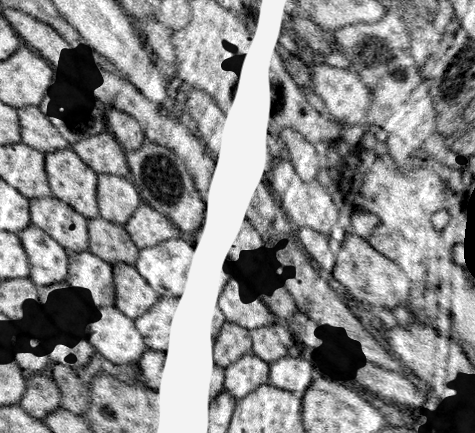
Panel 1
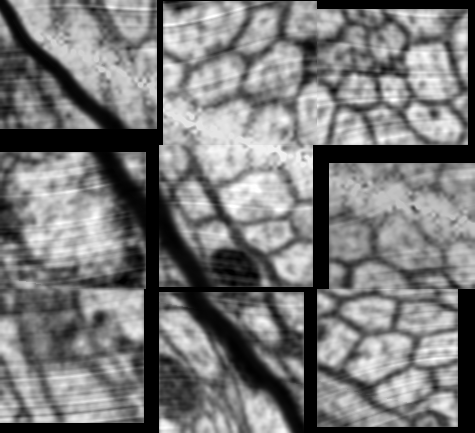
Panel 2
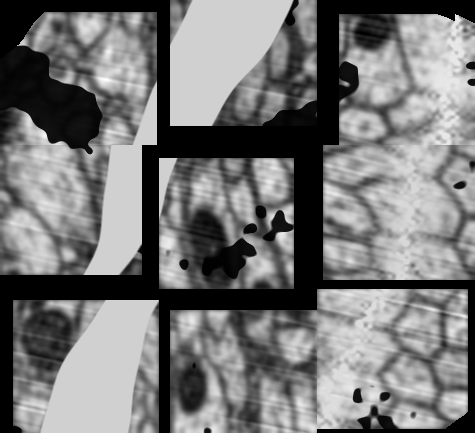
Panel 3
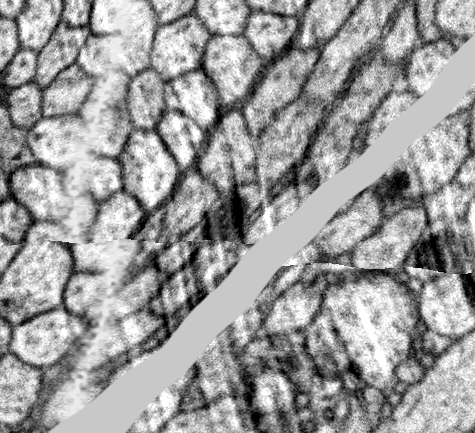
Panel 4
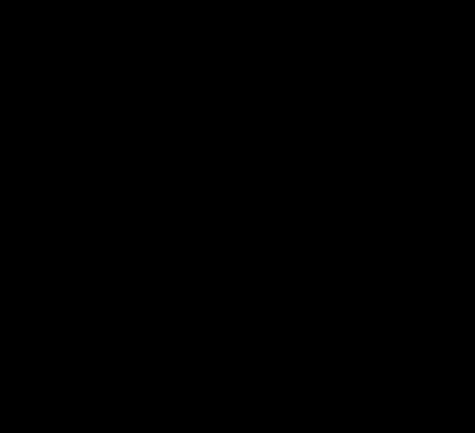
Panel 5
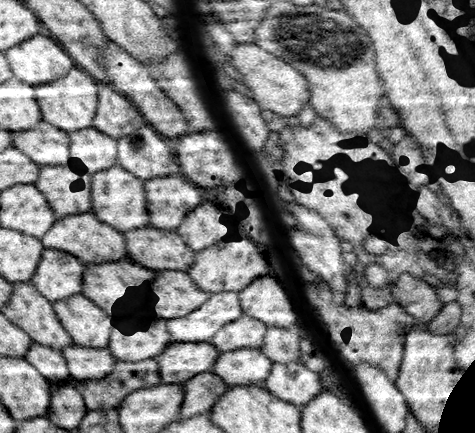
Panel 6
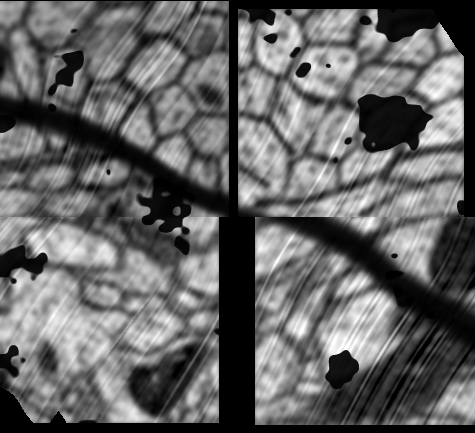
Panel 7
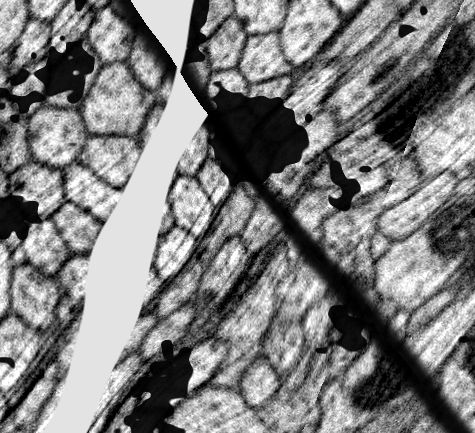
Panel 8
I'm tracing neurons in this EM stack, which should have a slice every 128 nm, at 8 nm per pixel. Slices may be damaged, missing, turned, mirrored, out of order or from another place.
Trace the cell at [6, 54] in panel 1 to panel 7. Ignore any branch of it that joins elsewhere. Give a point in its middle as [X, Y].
[449, 123]

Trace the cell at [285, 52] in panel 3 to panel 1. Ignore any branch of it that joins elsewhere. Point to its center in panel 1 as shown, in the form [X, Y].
[303, 327]

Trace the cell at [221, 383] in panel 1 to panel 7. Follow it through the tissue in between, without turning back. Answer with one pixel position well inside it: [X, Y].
[103, 109]

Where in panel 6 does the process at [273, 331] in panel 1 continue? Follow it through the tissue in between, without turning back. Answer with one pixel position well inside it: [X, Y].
[281, 346]

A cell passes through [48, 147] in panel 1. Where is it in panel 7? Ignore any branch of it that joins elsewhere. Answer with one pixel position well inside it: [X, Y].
[337, 134]

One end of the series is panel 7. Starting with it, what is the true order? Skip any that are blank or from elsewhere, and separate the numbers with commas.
7, 8, 4, 6, 3, 2, 1

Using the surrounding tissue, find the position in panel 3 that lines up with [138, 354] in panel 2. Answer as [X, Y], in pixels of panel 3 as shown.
[41, 313]

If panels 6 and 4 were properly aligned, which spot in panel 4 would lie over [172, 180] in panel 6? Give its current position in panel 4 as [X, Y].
[218, 96]

